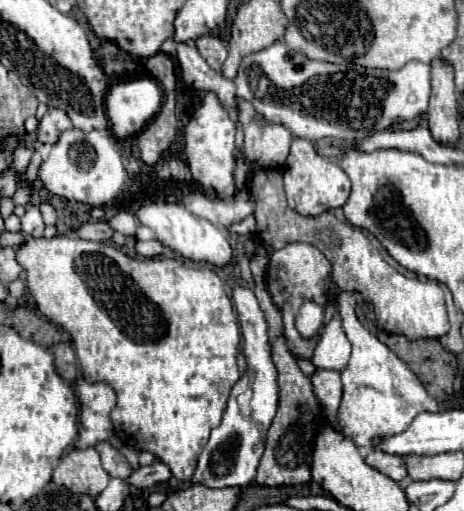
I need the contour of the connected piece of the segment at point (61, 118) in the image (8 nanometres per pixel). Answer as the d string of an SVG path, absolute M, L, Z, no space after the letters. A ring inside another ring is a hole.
M49 108L47 114L39 120L39 130L37 130L39 142L43 142L43 144L55 144L57 136L63 130L69 130L69 128L73 128L69 116L63 110Z

